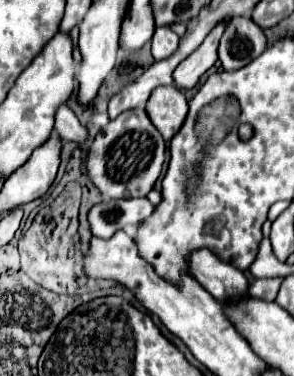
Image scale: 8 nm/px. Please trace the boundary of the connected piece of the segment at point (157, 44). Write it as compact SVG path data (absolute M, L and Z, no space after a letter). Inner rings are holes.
M157 27L155 29L153 39L151 39L151 53L157 61L175 53L177 47L179 47L179 35L175 35L169 27Z

